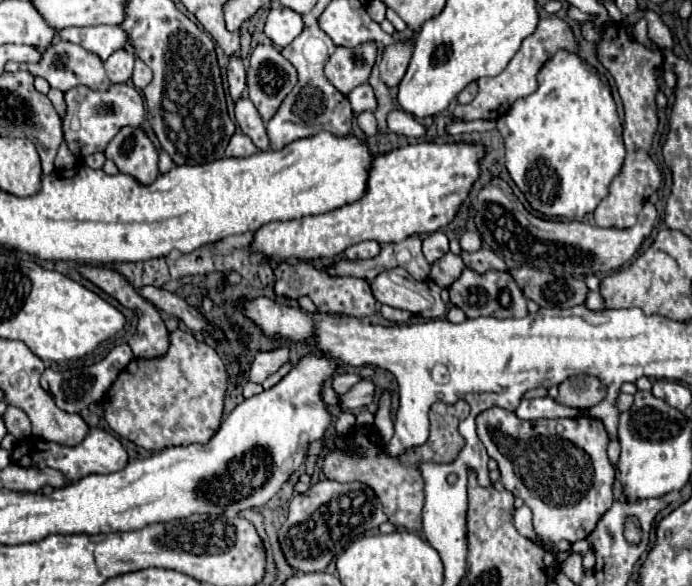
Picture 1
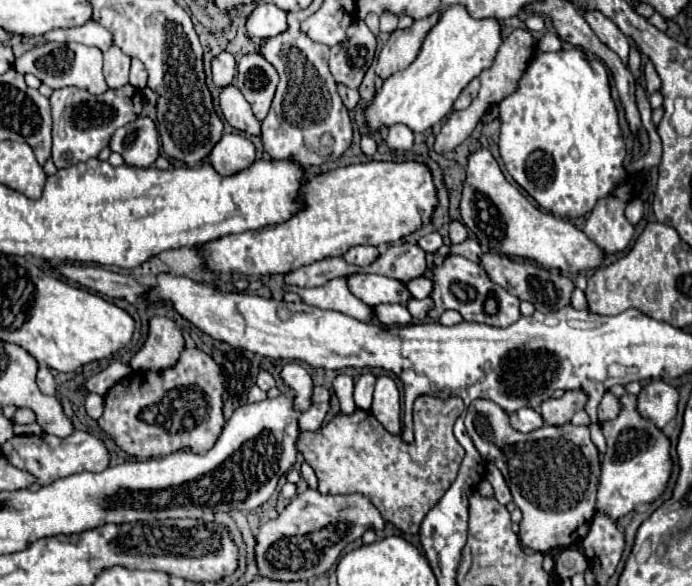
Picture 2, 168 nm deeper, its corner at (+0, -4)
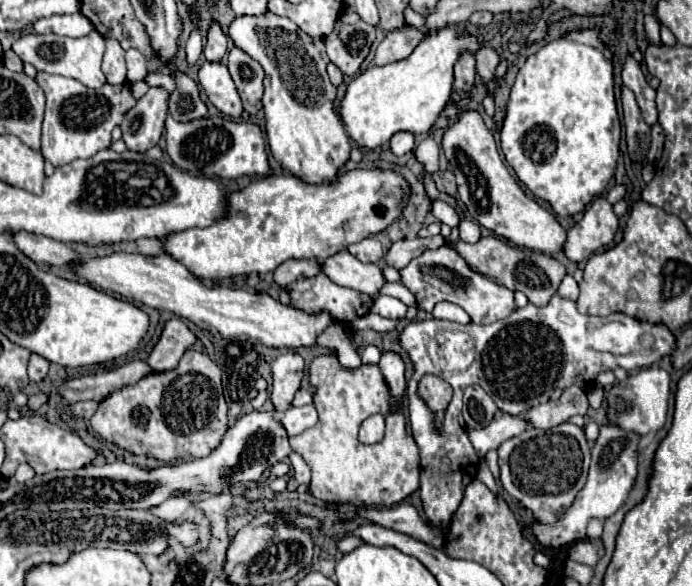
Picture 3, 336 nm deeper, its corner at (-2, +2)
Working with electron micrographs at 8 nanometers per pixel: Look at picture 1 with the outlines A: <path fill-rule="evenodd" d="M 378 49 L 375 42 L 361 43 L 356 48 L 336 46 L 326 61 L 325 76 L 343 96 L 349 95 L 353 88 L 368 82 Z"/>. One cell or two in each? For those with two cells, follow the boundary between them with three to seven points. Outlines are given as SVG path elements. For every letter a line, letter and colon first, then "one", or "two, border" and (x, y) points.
A: one

